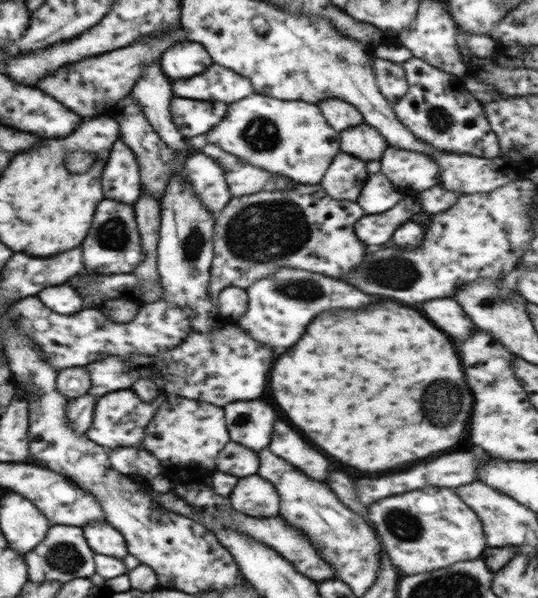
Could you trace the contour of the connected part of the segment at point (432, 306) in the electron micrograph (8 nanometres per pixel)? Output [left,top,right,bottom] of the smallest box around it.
[418,298,477,340]

